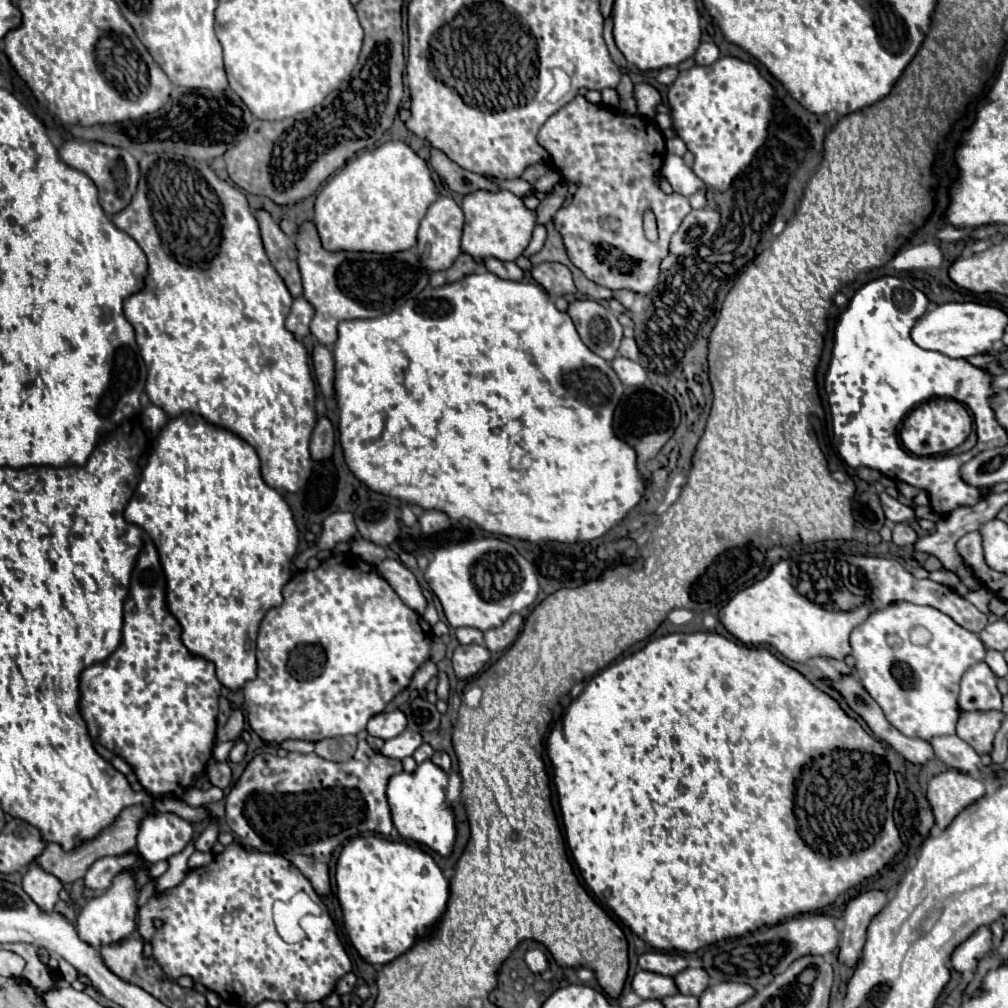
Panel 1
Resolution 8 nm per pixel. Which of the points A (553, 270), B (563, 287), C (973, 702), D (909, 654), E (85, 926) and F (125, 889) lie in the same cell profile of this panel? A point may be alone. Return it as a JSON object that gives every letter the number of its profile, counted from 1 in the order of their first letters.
{"A":1,"B":1,"C":2,"D":3,"E":4,"F":4}

